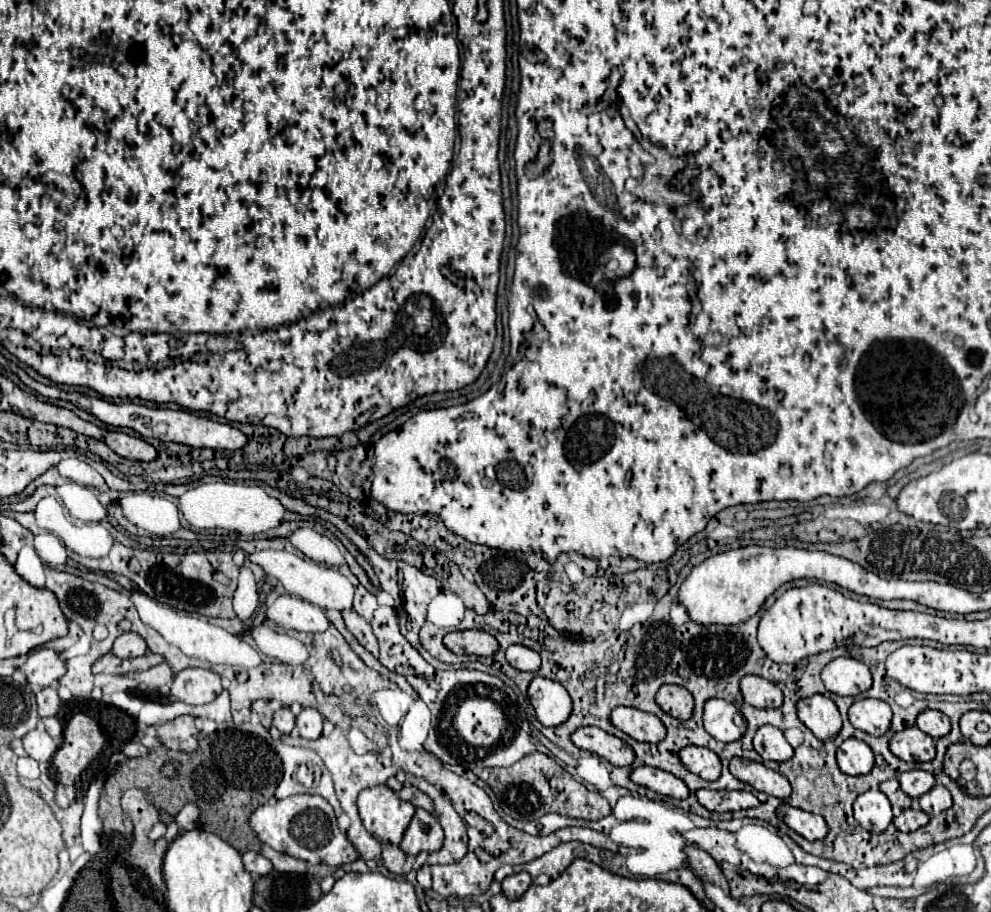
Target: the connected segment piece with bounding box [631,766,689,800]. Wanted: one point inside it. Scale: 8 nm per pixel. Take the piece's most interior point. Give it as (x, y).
(659, 781)

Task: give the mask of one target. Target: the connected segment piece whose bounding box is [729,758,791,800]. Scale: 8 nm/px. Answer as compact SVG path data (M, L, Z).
M733 758L729 764L729 770L737 780L751 784L759 792L771 794L781 800L791 796L789 780L783 774L763 766L761 762L743 762L741 758Z

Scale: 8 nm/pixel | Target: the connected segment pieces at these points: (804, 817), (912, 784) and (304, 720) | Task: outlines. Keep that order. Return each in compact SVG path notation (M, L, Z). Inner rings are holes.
M781 804L777 808L777 816L791 828L795 830L797 834L801 834L803 838L807 840L823 840L827 836L827 824L825 824L825 818L819 816L819 814L813 814L813 812L805 812L801 808L795 808L791 804Z
M911 770L899 776L899 784L909 798L919 798L935 786L935 776L925 770Z
M303 708L303 712L297 716L299 736L315 740L321 736L321 730L323 730L323 716L315 708Z

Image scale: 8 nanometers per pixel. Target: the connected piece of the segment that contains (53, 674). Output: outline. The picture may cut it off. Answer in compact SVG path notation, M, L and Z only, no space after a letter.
M37 648L37 650L29 652L21 670L23 670L29 684L51 686L65 674L67 668L55 650Z

